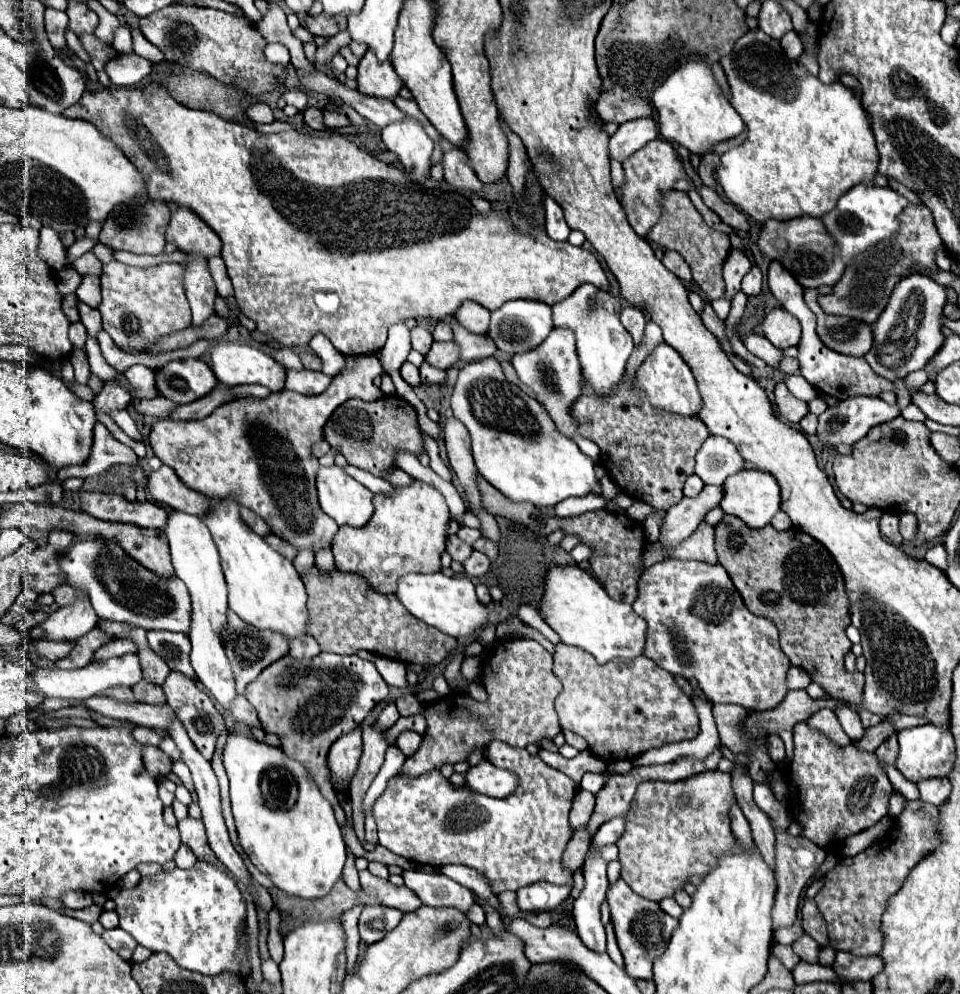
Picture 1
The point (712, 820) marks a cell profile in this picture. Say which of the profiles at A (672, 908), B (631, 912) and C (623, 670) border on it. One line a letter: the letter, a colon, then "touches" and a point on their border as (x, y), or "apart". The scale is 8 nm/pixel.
A: touches (665, 898)
B: touches (636, 892)
C: apart

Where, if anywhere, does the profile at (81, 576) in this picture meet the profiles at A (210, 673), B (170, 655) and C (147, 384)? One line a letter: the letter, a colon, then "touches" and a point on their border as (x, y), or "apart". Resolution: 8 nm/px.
A: touches (190, 600)
B: touches (168, 630)
C: apart

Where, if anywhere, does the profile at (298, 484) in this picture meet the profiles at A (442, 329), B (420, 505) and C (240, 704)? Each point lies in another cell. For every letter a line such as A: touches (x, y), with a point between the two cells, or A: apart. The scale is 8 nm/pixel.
A: apart
B: touches (333, 536)
C: apart

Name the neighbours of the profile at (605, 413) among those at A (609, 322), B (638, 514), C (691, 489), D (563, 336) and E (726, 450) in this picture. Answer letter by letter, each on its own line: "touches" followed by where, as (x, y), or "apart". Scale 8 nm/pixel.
A: touches (602, 393)
B: touches (644, 502)
C: touches (684, 483)
D: touches (576, 423)
E: touches (696, 453)

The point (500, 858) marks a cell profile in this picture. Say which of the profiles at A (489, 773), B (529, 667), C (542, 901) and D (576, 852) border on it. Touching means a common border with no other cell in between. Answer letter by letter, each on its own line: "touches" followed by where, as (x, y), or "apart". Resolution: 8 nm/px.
A: touches (493, 796)
B: touches (504, 742)
C: touches (544, 881)
D: touches (562, 855)

